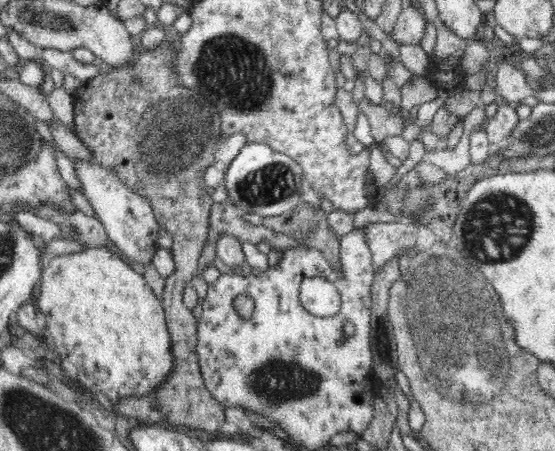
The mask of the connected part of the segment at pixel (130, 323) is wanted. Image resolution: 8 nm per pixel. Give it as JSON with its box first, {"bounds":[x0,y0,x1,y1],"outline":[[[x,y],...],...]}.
{"bounds":[36,247,174,402],"outline":[[[106,247],[53,255],[46,263],[36,300],[40,312],[45,314],[44,327],[60,354],[63,368],[75,372],[78,381],[91,392],[105,394],[112,402],[120,402],[128,396],[146,397],[154,392],[174,370],[174,357],[163,304],[144,277]]]}

